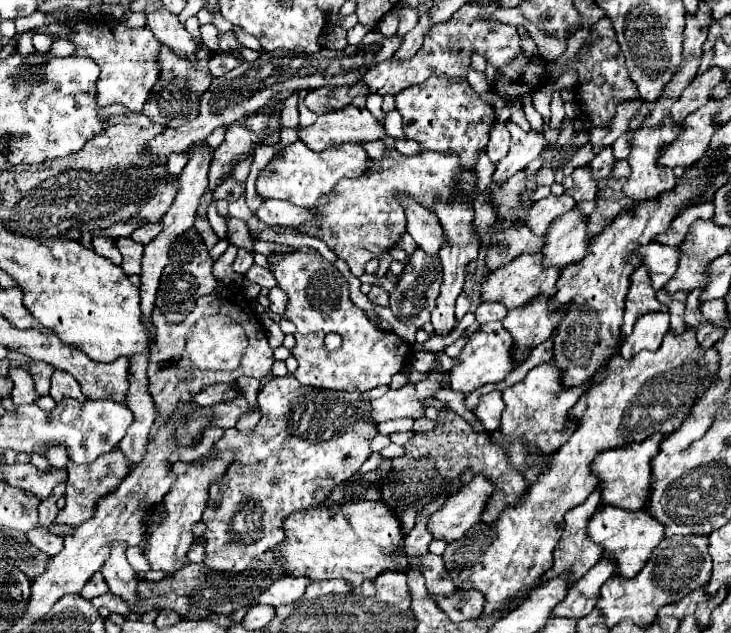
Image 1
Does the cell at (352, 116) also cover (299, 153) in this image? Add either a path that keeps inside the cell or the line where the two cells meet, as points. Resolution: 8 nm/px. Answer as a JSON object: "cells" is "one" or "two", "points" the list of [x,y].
{"cells":"two","points":[[300,140],[312,151],[317,152],[331,150],[331,148],[339,147],[349,142],[362,145]]}

